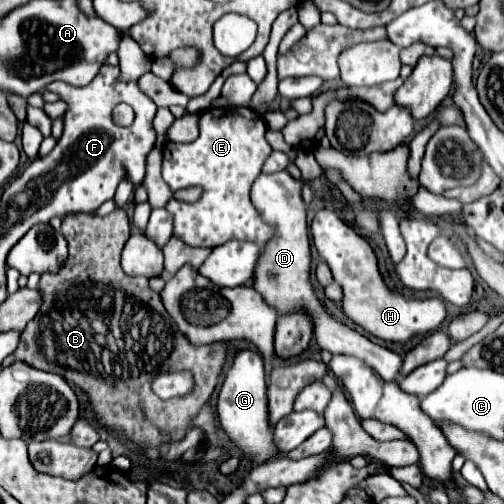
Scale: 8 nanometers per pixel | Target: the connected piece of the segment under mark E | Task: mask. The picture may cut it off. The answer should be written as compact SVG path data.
M225 106L209 108L199 114L199 136L187 144L167 142L163 148L163 180L175 192L187 184L203 186L203 196L195 204L169 200L165 210L173 216L173 236L189 246L215 248L229 240L249 240L263 244L273 236L273 230L255 212L249 190L261 174L271 146L265 140L265 120L251 108Z

